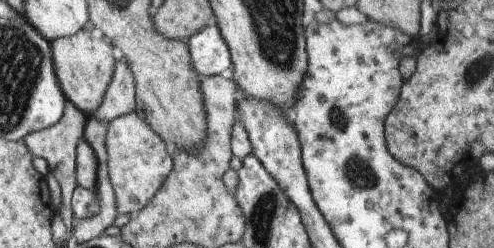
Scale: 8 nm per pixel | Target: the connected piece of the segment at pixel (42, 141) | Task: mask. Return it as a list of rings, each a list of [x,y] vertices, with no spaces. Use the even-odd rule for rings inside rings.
[[[67,100],[63,117],[53,127],[43,129],[43,131],[36,131],[35,133],[30,132],[23,139],[29,151],[33,153],[33,156],[41,157],[47,161],[51,175],[59,182],[62,195],[62,209],[67,226],[70,218],[73,216],[72,195],[78,186],[76,183],[76,149],[79,142],[84,139],[84,131],[88,118],[88,115],[83,113],[74,103]]]

